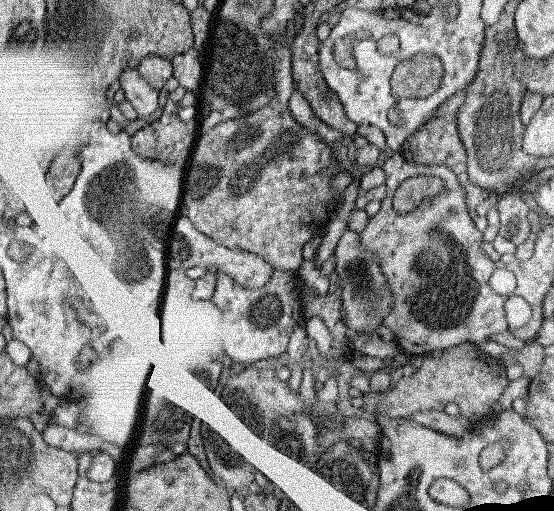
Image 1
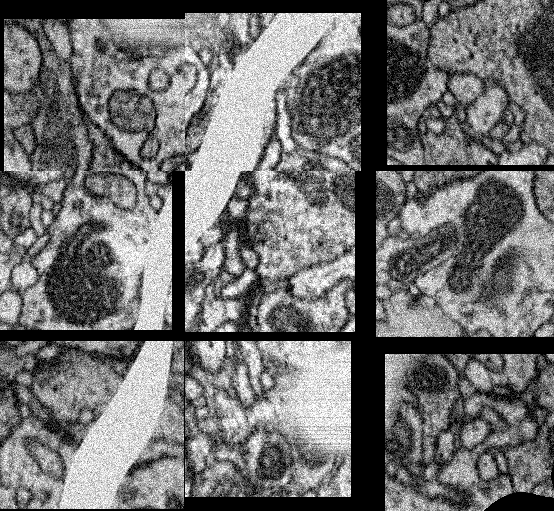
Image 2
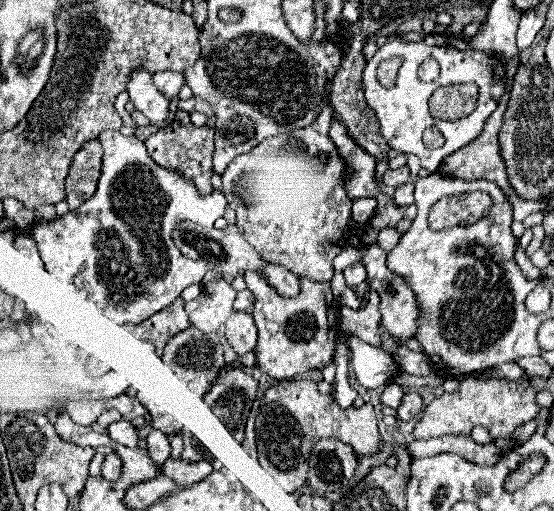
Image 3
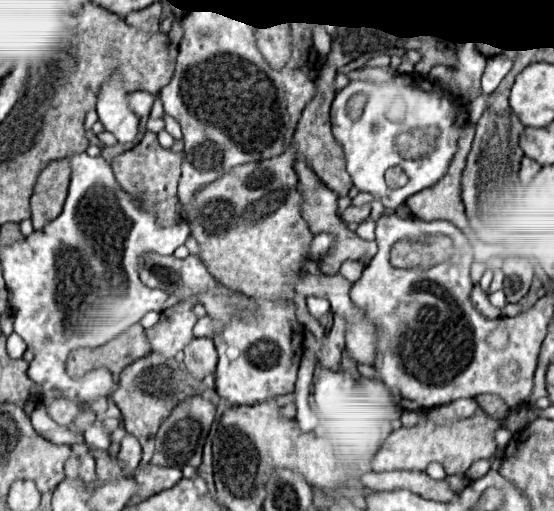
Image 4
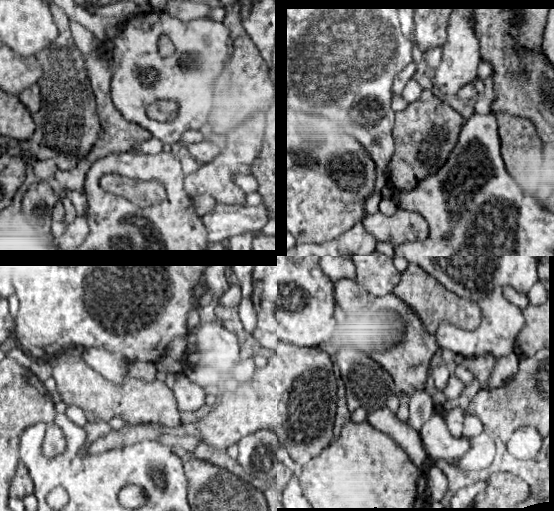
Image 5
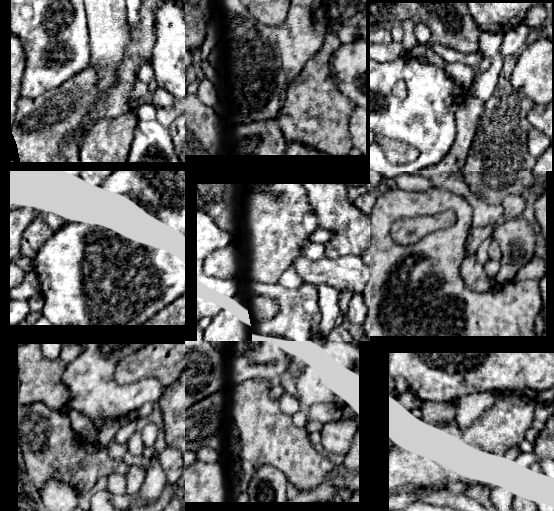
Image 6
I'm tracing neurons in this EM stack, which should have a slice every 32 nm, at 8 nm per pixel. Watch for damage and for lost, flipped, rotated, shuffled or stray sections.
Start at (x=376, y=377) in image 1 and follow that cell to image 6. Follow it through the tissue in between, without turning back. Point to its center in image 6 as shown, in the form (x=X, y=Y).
(x=336, y=438)

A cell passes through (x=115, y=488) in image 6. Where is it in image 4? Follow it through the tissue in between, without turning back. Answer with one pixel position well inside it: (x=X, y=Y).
(x=72, y=468)

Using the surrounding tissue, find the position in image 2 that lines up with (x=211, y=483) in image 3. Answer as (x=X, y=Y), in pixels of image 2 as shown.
(x=397, y=490)

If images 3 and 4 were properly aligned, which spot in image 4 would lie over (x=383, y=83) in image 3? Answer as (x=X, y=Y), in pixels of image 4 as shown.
(x=349, y=117)

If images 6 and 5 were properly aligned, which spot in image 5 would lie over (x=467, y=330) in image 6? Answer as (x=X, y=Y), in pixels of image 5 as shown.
(x=82, y=305)

